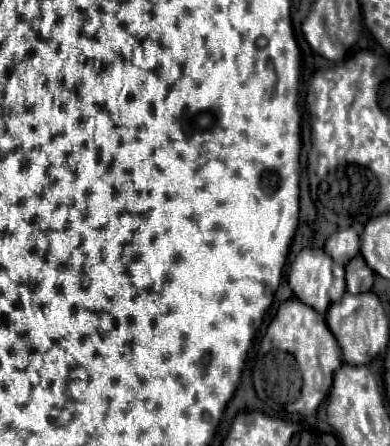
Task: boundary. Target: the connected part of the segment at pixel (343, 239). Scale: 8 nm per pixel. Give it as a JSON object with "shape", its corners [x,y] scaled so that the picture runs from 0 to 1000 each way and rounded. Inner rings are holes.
{"shape":[[[892,509],[882,518],[856,522],[836,540],[831,563],[856,581],[862,594],[887,594],[903,576],[913,576],[923,567],[923,531],[903,509]]]}

